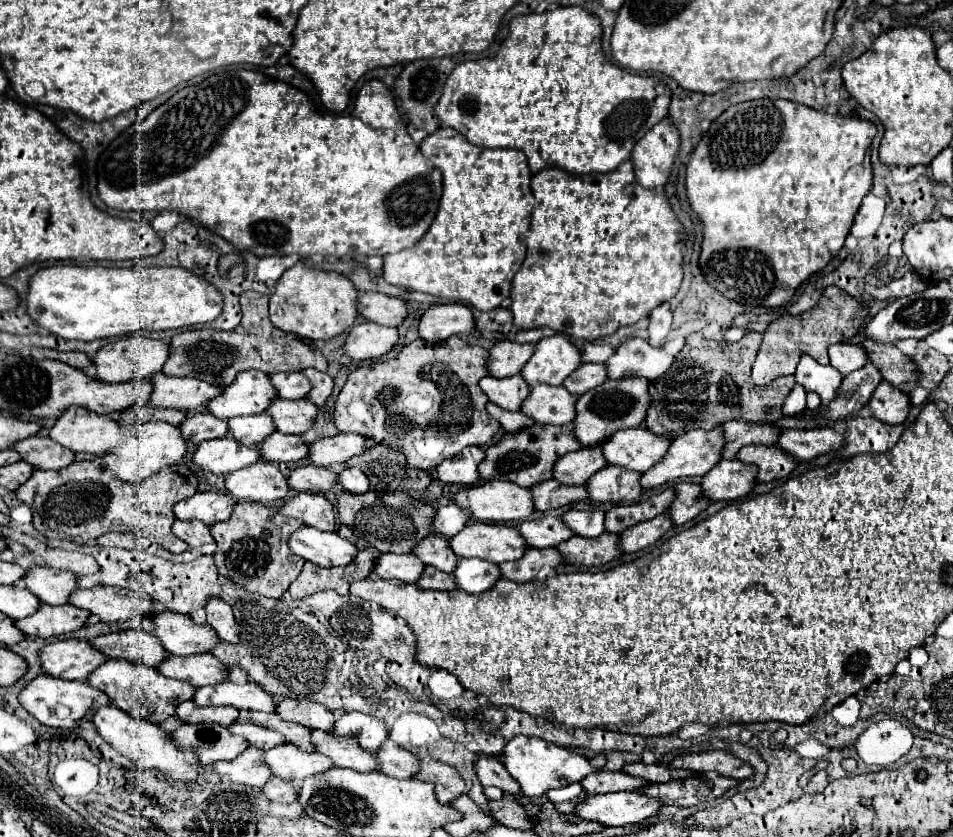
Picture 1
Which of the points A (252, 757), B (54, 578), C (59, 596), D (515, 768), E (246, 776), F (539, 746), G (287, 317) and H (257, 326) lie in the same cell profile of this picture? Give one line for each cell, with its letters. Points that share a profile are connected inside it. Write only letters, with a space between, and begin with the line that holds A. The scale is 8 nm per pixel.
A E
B C
D F
G
H

